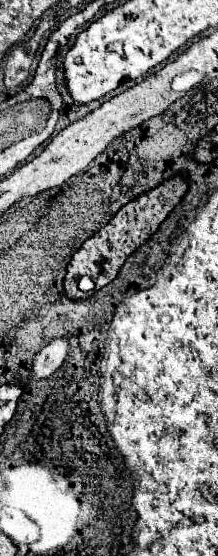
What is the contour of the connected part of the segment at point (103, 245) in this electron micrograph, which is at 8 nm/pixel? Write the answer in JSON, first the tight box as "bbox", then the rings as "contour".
{"bbox":[63,176,187,300],"contour":[[[175,176],[169,178],[167,182],[163,182],[161,186],[141,194],[139,198],[131,200],[129,204],[125,204],[113,218],[111,222],[101,228],[95,236],[91,236],[89,240],[83,242],[83,246],[75,252],[75,256],[71,258],[69,266],[67,266],[67,274],[63,280],[63,288],[69,300],[77,300],[77,280],[75,276],[91,276],[95,282],[95,290],[107,286],[111,280],[117,278],[121,266],[125,264],[125,258],[131,256],[141,244],[145,244],[161,226],[161,222],[169,216],[169,212],[179,204],[179,200],[183,198],[183,194],[187,192],[187,182],[183,176]]]}

